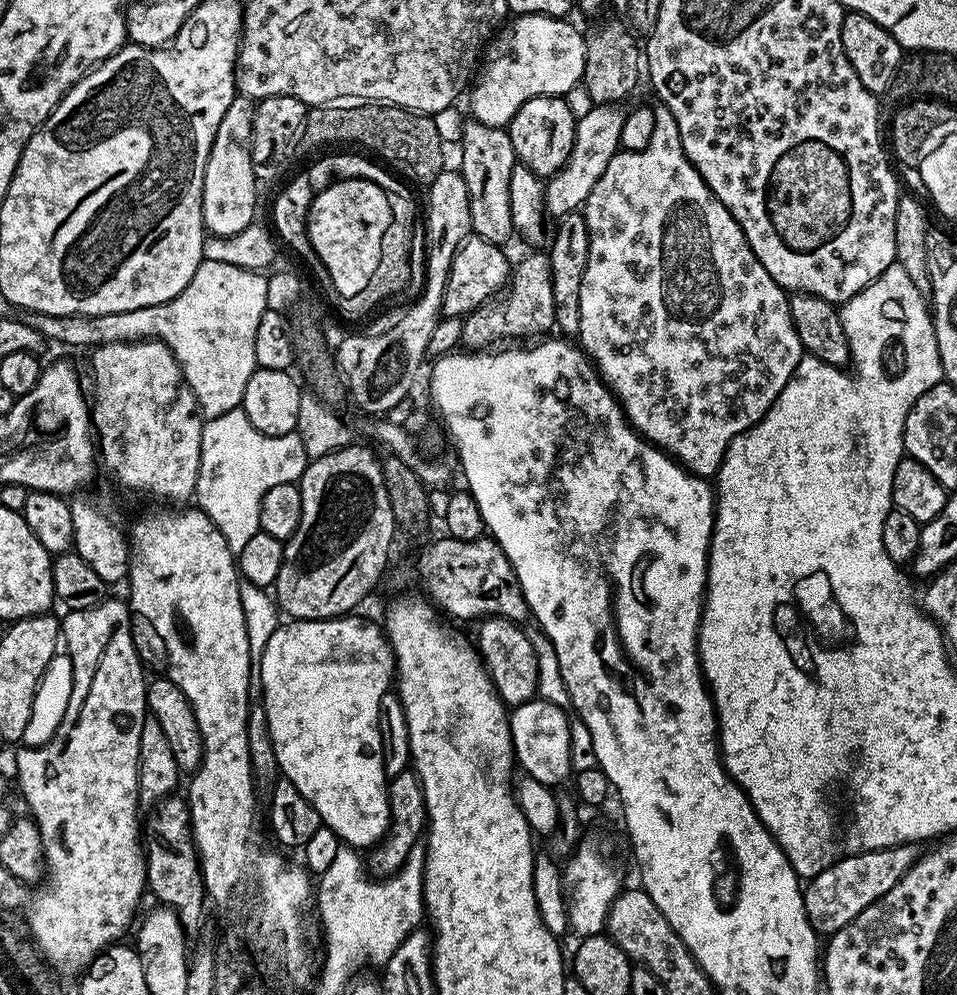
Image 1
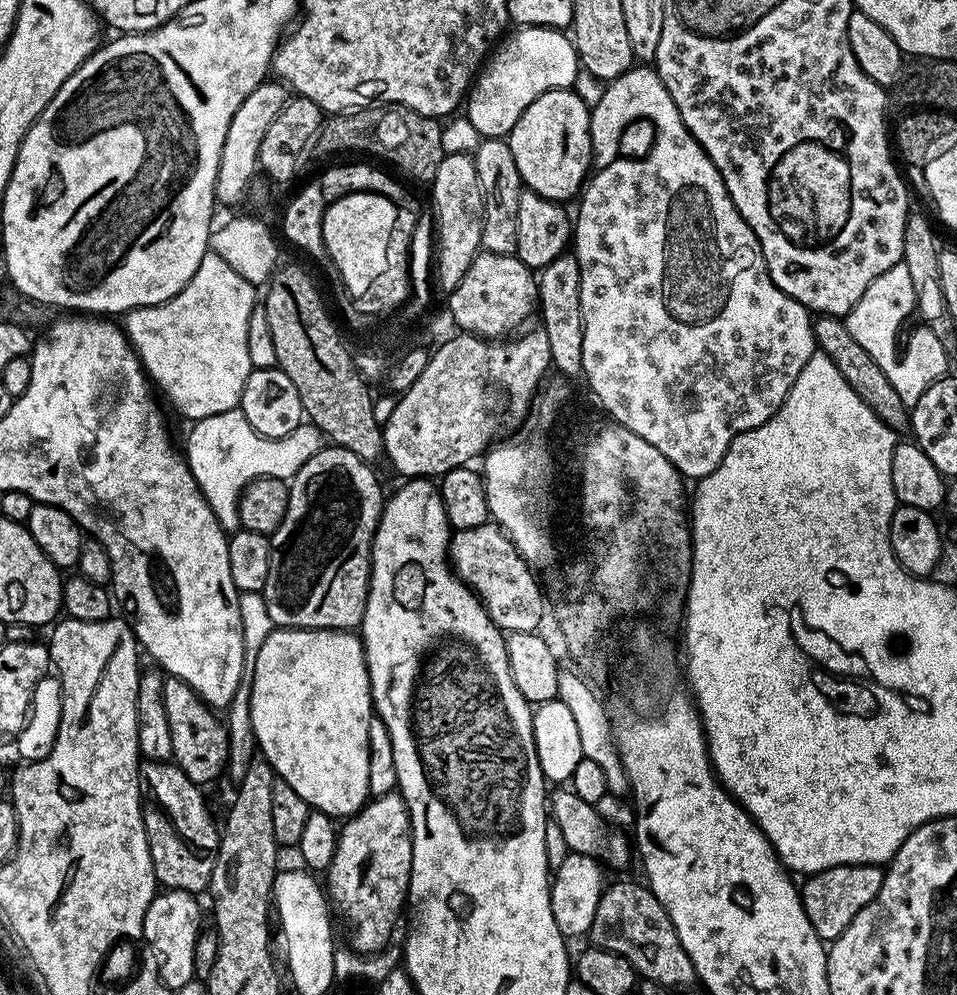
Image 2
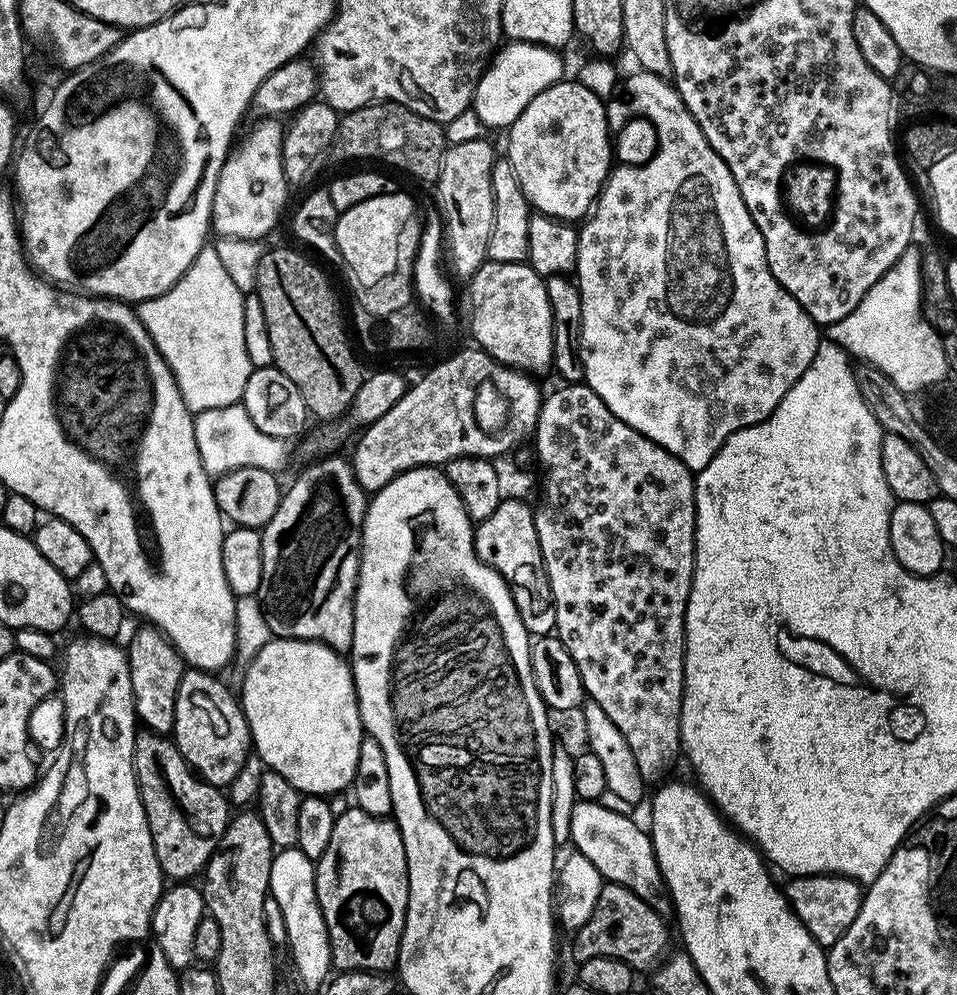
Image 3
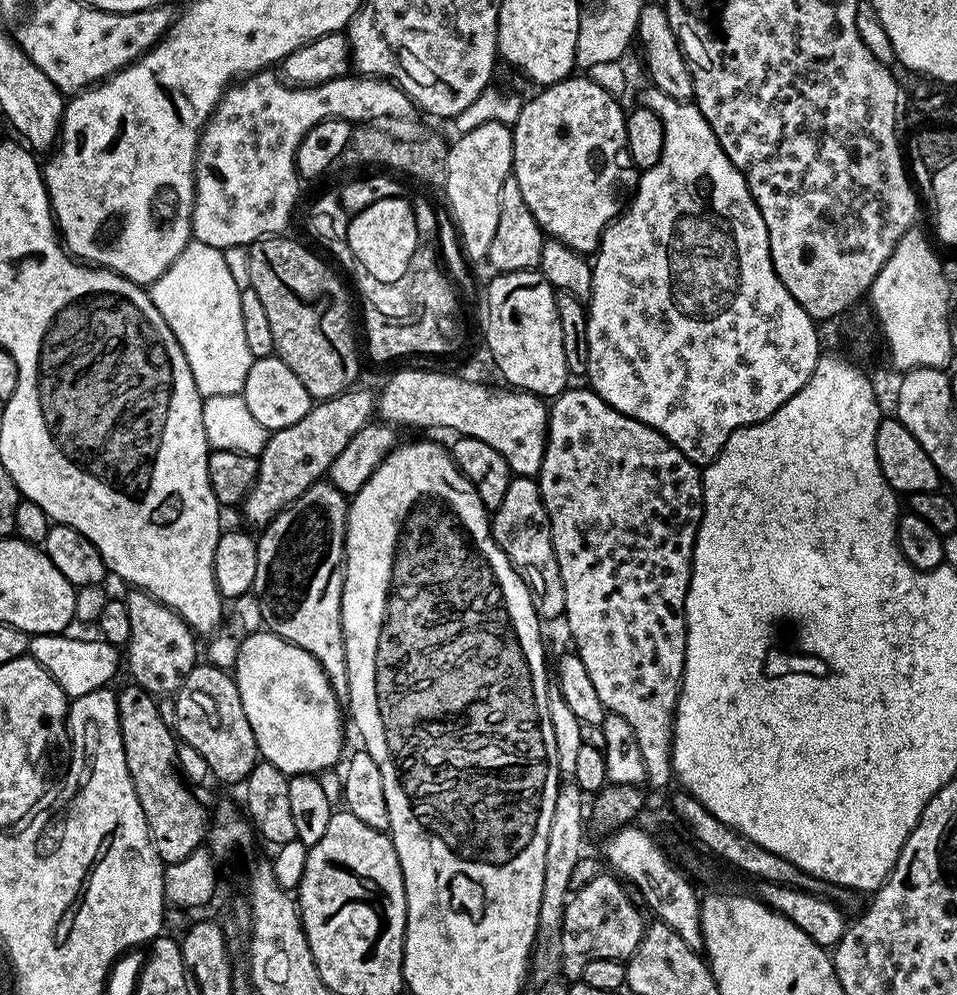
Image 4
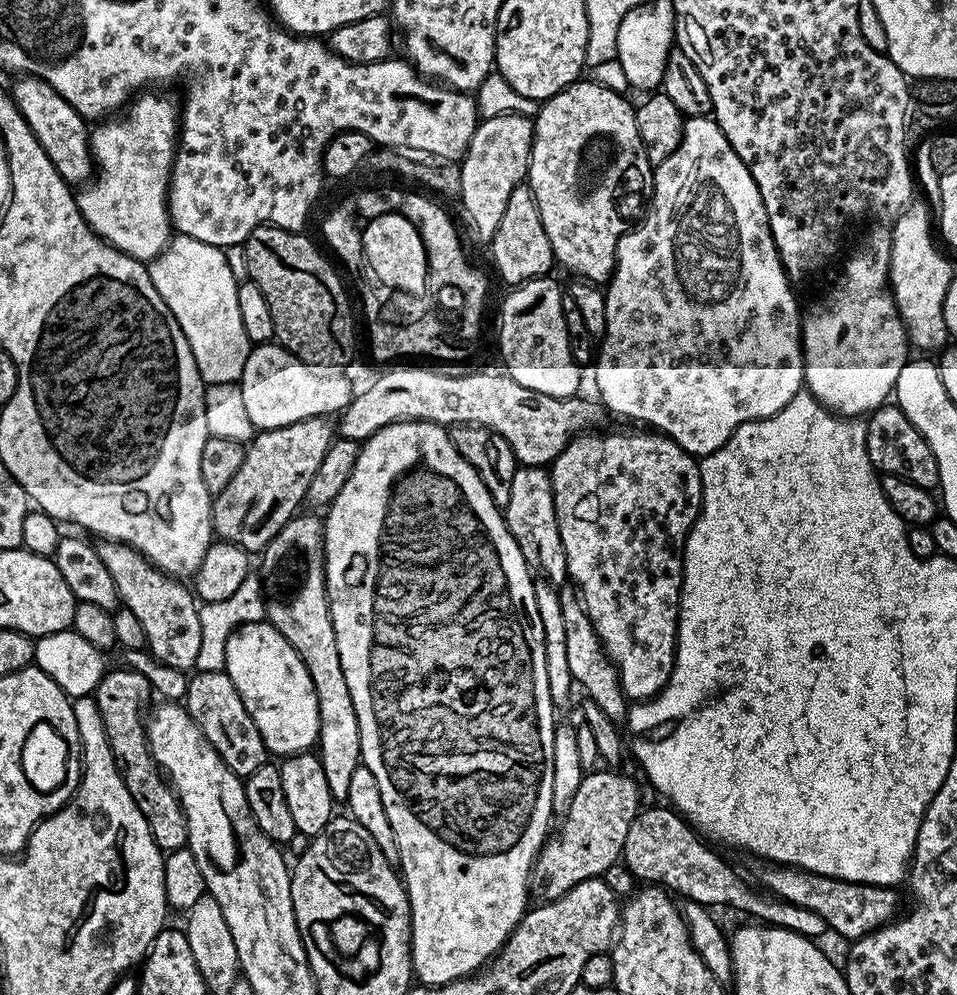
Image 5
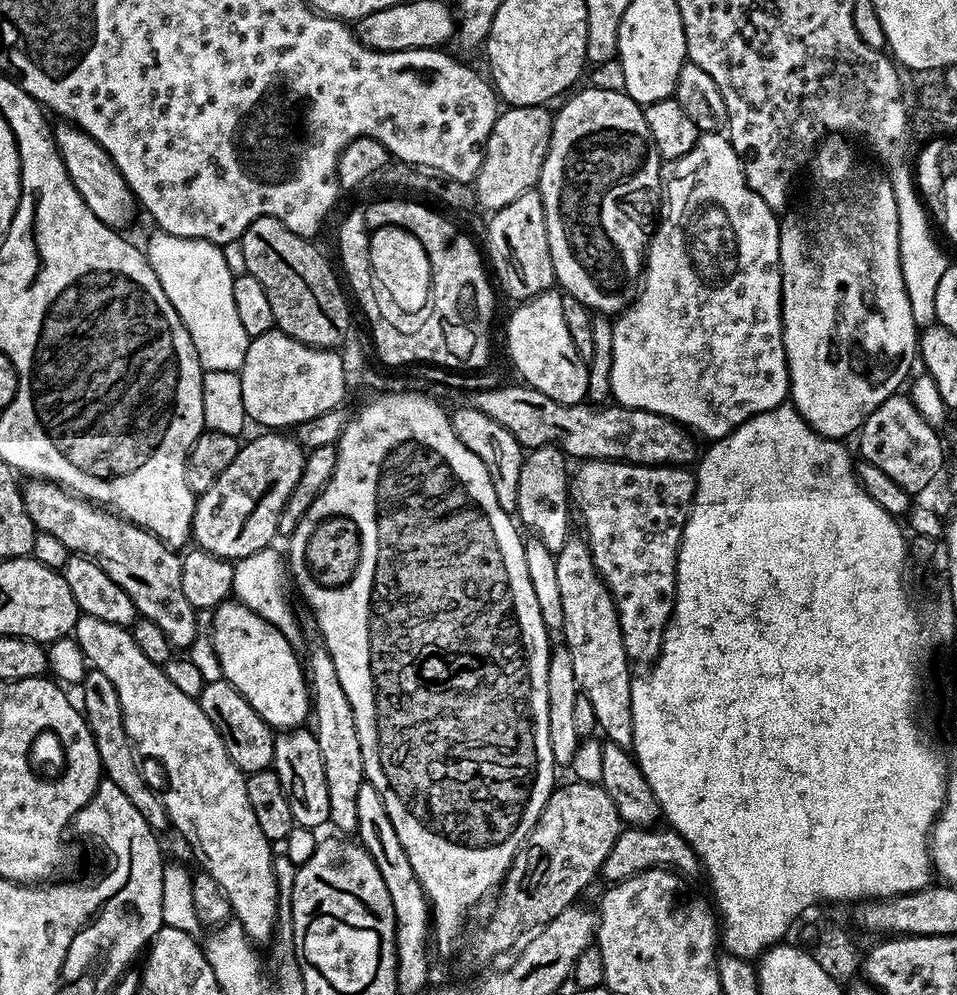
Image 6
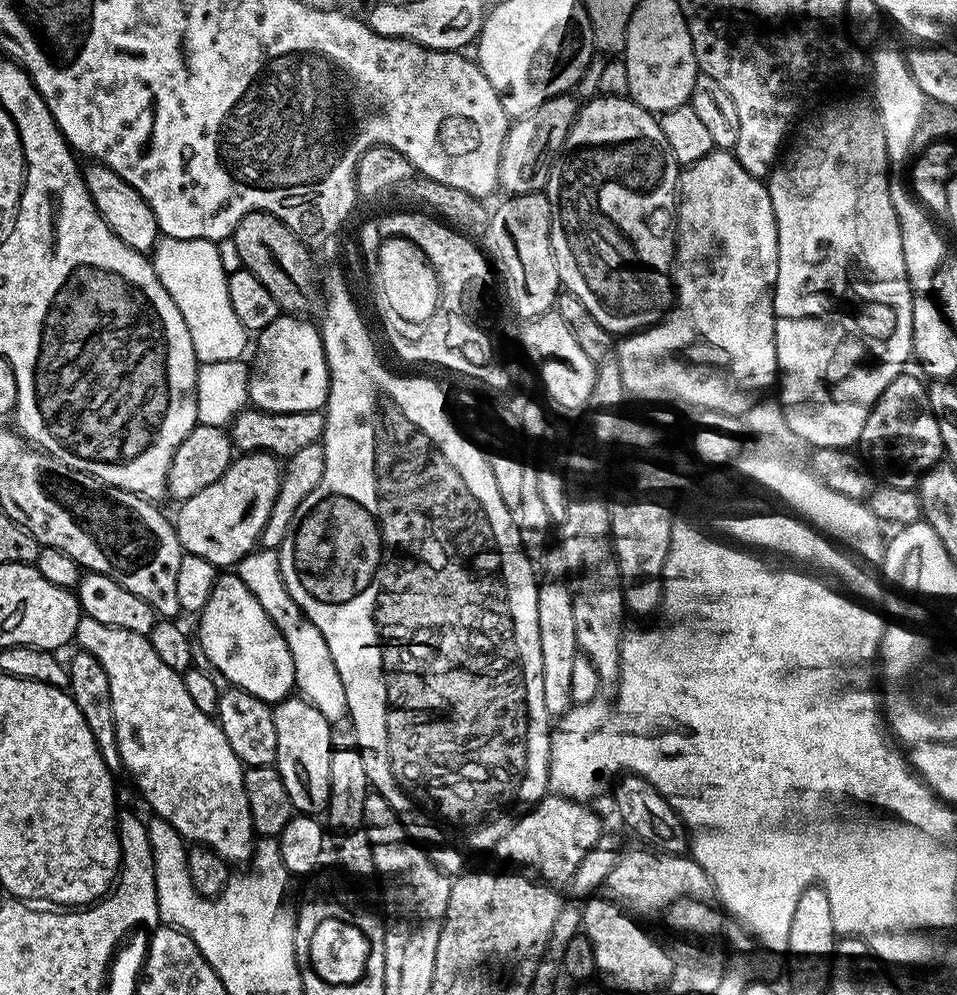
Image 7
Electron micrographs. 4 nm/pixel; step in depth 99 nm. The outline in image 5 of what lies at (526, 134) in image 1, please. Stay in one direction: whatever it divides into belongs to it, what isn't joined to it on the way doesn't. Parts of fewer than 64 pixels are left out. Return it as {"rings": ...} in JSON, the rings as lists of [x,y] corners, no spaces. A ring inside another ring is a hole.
{"rings":[[[584,78],[554,94],[549,100],[540,105],[540,112],[534,117],[532,129],[532,153],[528,159],[528,174],[526,183],[532,189],[534,198],[538,202],[538,214],[542,214],[542,226],[546,226],[546,238],[550,238],[552,255],[555,263],[569,268],[573,277],[582,280],[591,280],[594,284],[603,285],[611,281],[612,272],[616,269],[616,251],[618,242],[625,232],[629,231],[633,222],[639,221],[645,215],[646,205],[652,195],[652,174],[654,165],[646,158],[646,150],[642,146],[642,138],[638,134],[636,125],[636,109],[624,101],[625,97],[614,90],[606,90],[602,86],[592,83],[591,79]]]}

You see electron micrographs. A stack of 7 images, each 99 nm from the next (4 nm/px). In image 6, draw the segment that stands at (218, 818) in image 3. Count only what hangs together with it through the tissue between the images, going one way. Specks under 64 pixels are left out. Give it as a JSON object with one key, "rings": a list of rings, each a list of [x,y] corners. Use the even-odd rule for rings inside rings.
{"rings":[[[94,667],[87,669],[83,680],[78,684],[78,689],[80,689],[79,703],[82,705],[84,721],[88,723],[88,729],[94,738],[94,746],[98,746],[98,758],[103,775],[110,782],[114,782],[114,786],[118,786],[122,794],[126,794],[127,800],[134,805],[134,810],[138,810],[138,814],[146,818],[146,826],[150,826],[153,832],[163,834],[164,831],[169,831],[170,825],[164,801],[158,792],[148,785],[147,778],[140,773],[140,768],[136,765],[138,756],[122,722],[122,706],[118,702],[118,690],[114,690],[110,678],[106,678],[102,670]]]}

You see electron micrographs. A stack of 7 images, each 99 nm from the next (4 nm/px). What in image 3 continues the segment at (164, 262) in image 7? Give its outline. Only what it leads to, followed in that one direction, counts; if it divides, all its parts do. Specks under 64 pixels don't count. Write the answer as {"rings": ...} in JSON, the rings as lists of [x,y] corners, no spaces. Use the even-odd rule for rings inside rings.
{"rings":[[[206,246],[194,258],[194,262],[178,278],[178,282],[161,296],[139,301],[140,321],[150,334],[152,341],[170,366],[186,406],[194,414],[202,410],[218,410],[218,406],[230,406],[243,401],[246,382],[253,366],[250,354],[246,354],[246,337],[242,335],[242,314],[245,293],[234,286],[226,274],[222,261],[218,259],[215,246]]]}

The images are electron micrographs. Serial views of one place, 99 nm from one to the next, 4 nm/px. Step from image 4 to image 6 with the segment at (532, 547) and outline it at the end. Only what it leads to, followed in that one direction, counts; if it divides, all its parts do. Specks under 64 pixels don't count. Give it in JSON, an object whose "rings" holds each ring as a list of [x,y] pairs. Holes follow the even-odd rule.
{"rings":[[[553,444],[546,447],[531,449],[523,462],[522,471],[518,482],[518,502],[516,503],[516,516],[519,523],[525,528],[530,528],[530,532],[552,553],[560,552],[562,546],[570,538],[568,528],[572,510],[570,507],[570,468],[567,468],[568,458],[560,448]]]}

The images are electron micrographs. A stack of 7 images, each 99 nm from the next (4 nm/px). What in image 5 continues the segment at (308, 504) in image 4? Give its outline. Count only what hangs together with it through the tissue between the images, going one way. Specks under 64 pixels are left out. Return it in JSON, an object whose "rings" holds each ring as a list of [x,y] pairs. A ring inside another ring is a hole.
{"rings":[[[297,514],[282,526],[282,530],[278,530],[259,557],[258,575],[264,586],[267,623],[275,626],[278,634],[294,646],[306,670],[310,670],[310,682],[314,682],[314,694],[318,694],[318,755],[322,771],[326,773],[333,801],[344,802],[350,794],[354,770],[362,767],[362,738],[354,698],[350,698],[350,686],[346,686],[346,674],[342,674],[342,658],[338,658],[338,644],[330,618],[324,581],[324,522],[319,515],[308,515],[312,516]]]}

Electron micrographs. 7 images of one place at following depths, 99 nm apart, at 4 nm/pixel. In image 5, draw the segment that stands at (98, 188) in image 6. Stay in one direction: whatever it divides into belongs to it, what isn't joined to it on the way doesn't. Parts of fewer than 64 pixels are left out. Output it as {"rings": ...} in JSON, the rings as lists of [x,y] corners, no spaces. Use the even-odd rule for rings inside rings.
{"rings":[[[27,74],[21,75],[17,80],[20,81],[16,85],[11,85],[11,98],[18,106],[22,118],[26,118],[30,130],[34,130],[34,138],[38,138],[42,150],[46,150],[46,158],[54,162],[54,170],[58,170],[58,174],[70,186],[80,186],[91,181],[94,161],[90,147],[90,128],[84,117],[45,80]]]}

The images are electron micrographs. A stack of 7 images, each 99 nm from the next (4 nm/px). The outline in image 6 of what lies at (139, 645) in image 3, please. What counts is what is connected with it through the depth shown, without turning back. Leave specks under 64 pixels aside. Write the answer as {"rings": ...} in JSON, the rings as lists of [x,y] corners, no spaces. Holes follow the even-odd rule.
{"rings":[[[32,478],[27,483],[28,485],[25,483],[22,488],[24,505],[28,516],[39,531],[54,534],[54,538],[58,538],[58,542],[62,542],[62,546],[66,546],[69,553],[86,556],[89,560],[100,564],[102,570],[106,570],[106,574],[110,574],[110,578],[114,578],[114,582],[118,582],[118,586],[122,586],[122,590],[126,590],[126,594],[130,594],[137,613],[143,619],[158,622],[162,634],[166,634],[173,649],[187,650],[197,643],[196,616],[198,616],[198,612],[197,609],[190,606],[185,592],[182,591],[181,557],[173,549],[169,548],[167,544],[163,544],[152,532],[147,532],[144,528],[125,520],[123,516],[92,503],[91,500],[69,492],[68,489],[52,483],[51,480]]]}

